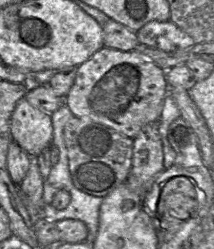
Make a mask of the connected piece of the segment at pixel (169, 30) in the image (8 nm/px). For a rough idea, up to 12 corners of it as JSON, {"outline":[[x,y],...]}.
{"outline":[[170,20],[136,33],[141,45],[166,52],[196,44]]}

